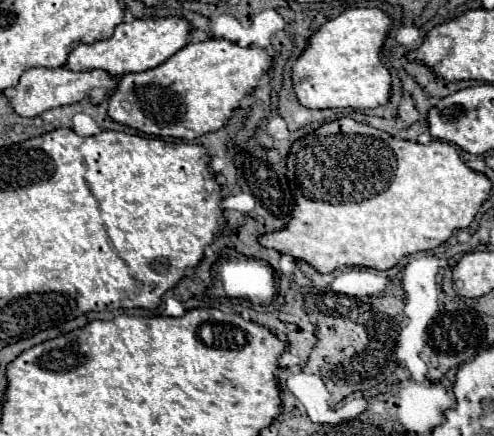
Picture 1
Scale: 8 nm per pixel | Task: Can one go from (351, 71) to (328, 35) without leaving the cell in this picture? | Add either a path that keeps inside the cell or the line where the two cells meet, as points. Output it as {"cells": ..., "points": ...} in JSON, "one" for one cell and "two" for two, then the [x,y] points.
{"cells":"one","points":[[325,47]]}

